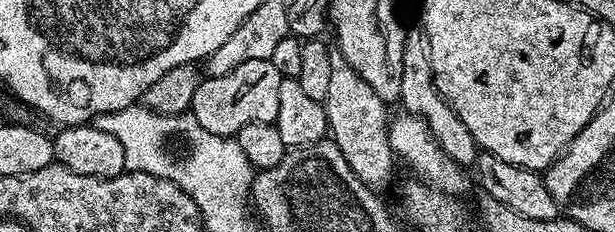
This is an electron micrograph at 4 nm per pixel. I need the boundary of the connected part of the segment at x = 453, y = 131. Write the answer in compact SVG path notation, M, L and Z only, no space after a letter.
M410 31L403 42L403 86L401 87L400 107L411 116L417 116L425 121L425 125L431 130L435 142L439 142L441 149L451 159L462 166L476 165L479 160L479 149L475 138L471 138L471 130L463 126L463 118L455 114L455 110L439 94L435 86L435 78L431 70L431 58L429 57L429 43L424 31Z

